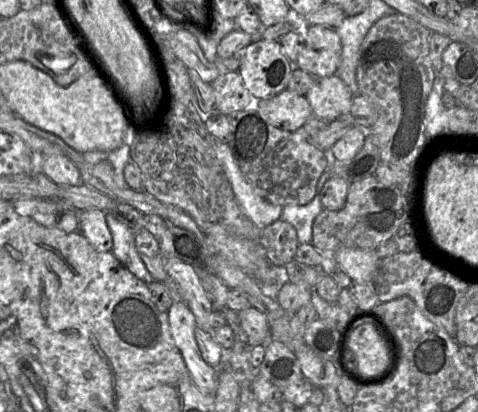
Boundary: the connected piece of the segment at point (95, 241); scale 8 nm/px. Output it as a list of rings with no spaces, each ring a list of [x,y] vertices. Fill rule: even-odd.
[[[98,209],[80,211],[79,232],[99,252],[110,252],[113,238],[107,225],[106,212]]]

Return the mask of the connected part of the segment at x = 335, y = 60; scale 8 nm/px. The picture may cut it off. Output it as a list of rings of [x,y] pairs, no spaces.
[[[309,25],[296,67],[312,77],[335,75],[341,58],[340,39],[333,28]]]

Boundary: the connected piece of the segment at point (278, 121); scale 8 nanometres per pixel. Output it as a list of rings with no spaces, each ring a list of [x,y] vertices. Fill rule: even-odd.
[[[287,89],[271,99],[257,101],[257,111],[273,126],[291,133],[303,127],[312,115],[306,97]]]

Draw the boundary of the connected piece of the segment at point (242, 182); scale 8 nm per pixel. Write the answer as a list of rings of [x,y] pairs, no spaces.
[[[227,143],[216,145],[217,157],[223,167],[234,196],[244,215],[261,231],[281,219],[282,206],[261,198],[242,174]]]

